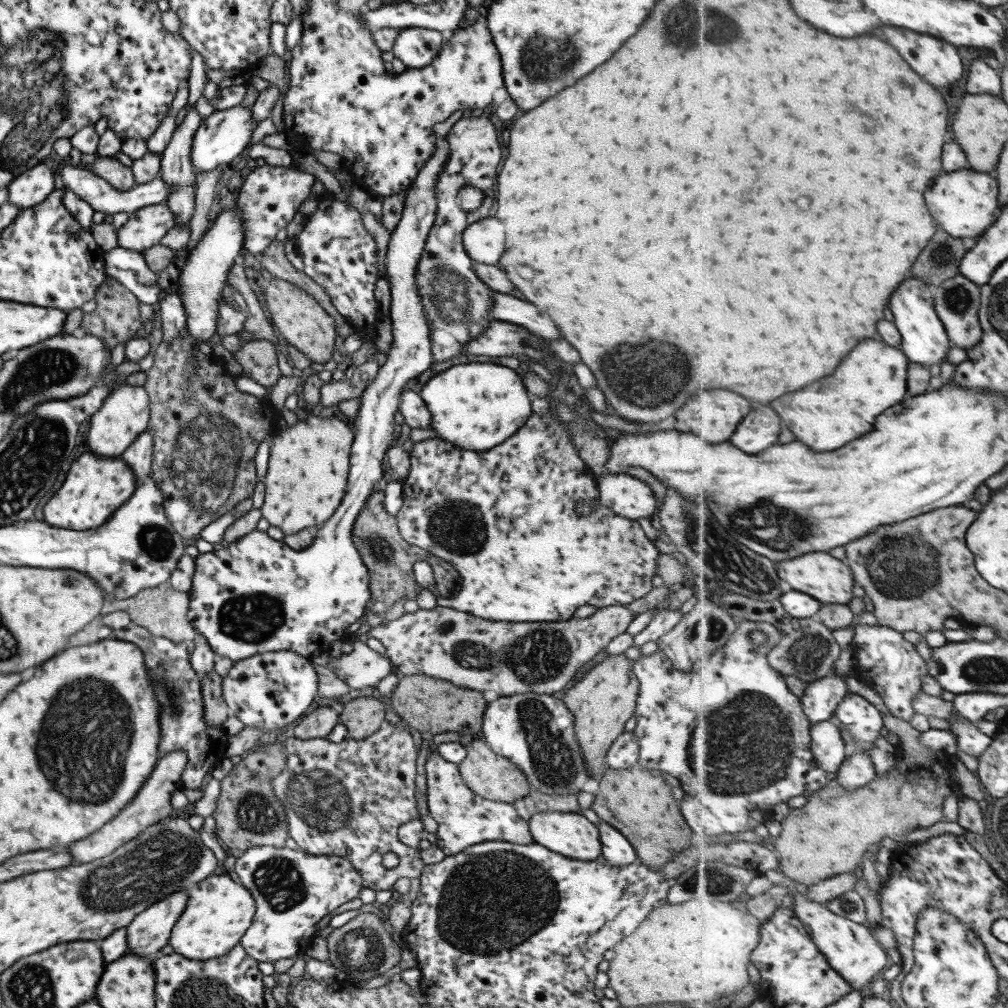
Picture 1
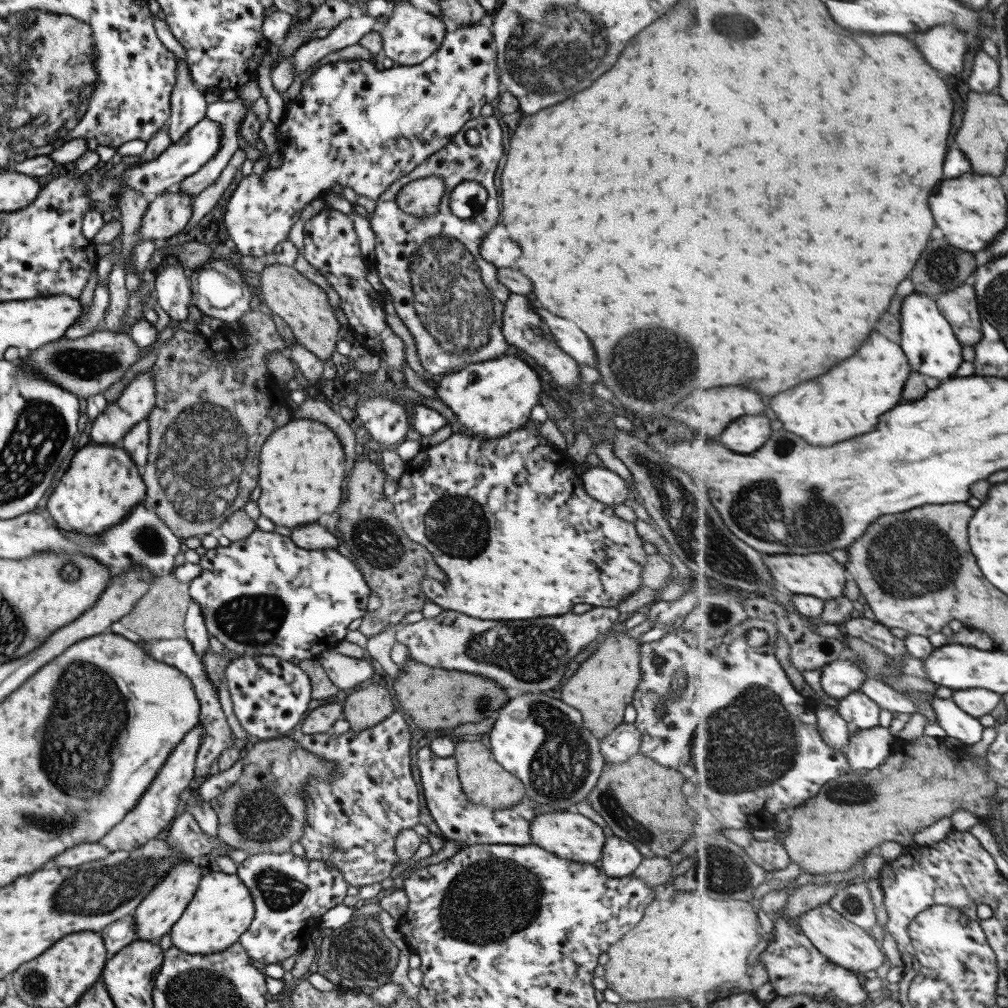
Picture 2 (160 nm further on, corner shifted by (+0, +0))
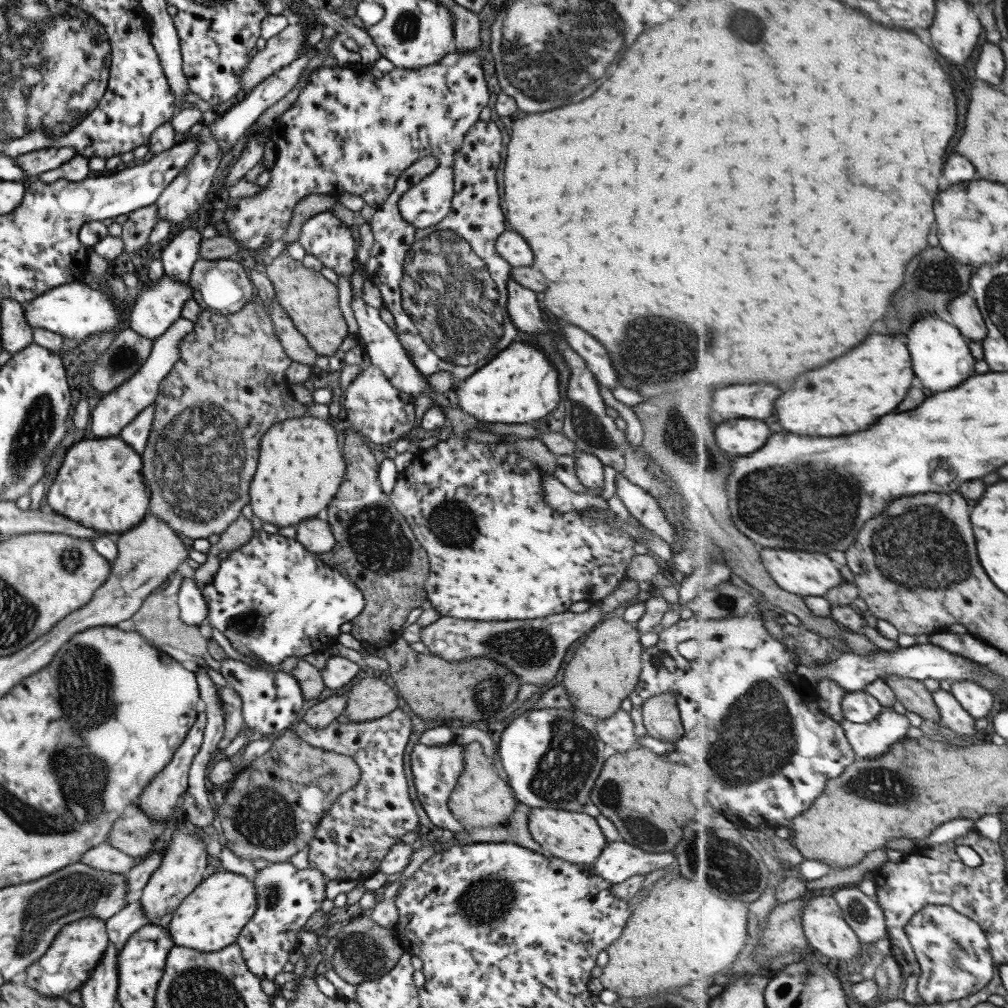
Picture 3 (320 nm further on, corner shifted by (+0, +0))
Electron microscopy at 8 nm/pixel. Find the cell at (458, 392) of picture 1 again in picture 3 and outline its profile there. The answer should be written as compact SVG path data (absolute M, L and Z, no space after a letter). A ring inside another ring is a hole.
M520 335L487 364L456 382L453 390L460 410L480 422L501 424L530 423L554 411L559 402L557 371L533 343L529 335Z

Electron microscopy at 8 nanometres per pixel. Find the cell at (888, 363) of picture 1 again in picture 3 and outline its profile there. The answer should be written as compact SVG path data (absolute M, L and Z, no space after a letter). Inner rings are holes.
M873 334L853 352L825 368L801 374L795 388L777 402L781 424L803 436L841 436L869 430L877 420L893 412L909 394L915 380L911 352L905 342L885 334Z

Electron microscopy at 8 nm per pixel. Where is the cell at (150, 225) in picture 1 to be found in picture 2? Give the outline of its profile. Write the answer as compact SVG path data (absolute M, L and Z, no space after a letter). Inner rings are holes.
M166 190L149 199L139 223L140 242L160 242L184 230L191 217L192 197L183 191Z

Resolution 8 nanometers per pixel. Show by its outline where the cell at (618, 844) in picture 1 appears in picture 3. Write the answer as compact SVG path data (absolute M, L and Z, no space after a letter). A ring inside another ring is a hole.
M620 839L606 843L599 856L588 867L609 884L619 884L636 874L647 874L658 868L673 866L675 857L671 851L646 853Z

